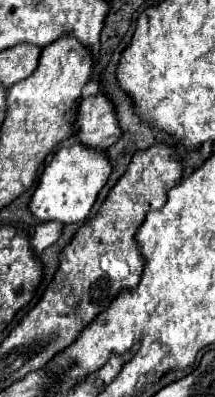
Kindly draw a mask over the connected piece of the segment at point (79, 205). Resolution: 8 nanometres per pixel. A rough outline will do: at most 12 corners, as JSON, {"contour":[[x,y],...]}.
{"contour":[[61,146],[29,204],[41,222],[85,220],[113,166]]}

